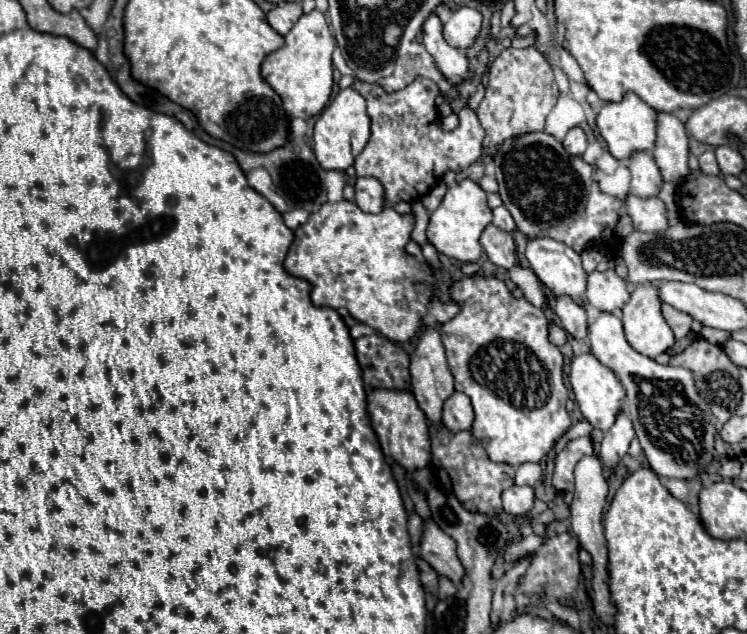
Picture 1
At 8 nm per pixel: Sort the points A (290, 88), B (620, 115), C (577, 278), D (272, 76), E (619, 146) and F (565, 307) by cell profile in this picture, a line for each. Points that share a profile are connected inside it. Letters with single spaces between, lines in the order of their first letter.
A D
B E
C
F

